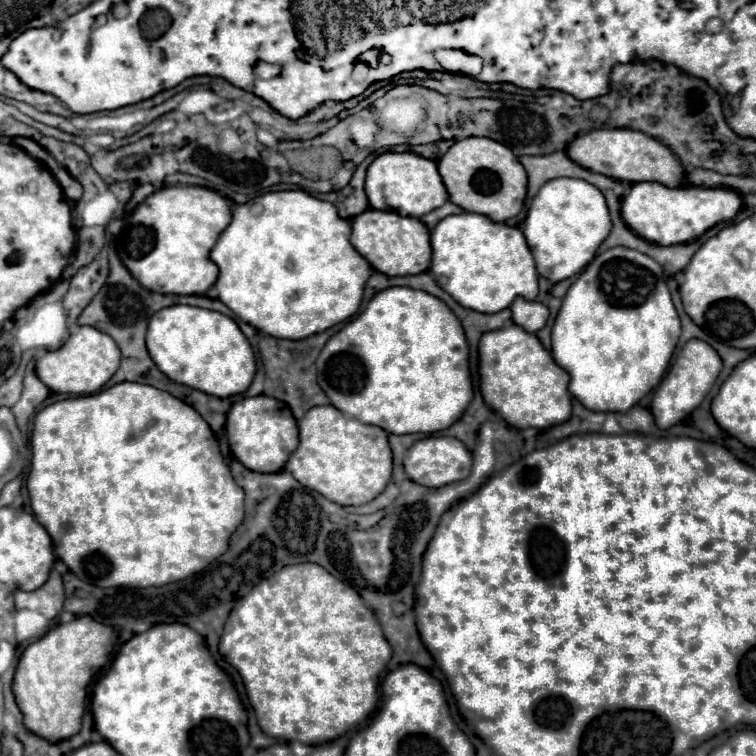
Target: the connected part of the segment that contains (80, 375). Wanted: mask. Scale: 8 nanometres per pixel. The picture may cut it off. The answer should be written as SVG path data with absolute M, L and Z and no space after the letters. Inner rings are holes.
M80 326L70 334L70 338L62 348L46 352L36 360L36 374L54 392L96 394L114 376L118 366L120 366L120 348L116 346L116 342L108 334L92 326Z

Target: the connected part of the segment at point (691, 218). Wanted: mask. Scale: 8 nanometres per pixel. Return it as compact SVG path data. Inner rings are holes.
M632 184L630 192L622 200L622 216L624 222L644 240L652 240L654 244L682 244L692 242L702 236L708 228L718 222L732 220L742 208L742 196L730 188L706 188L706 186L676 186L668 188L664 184Z

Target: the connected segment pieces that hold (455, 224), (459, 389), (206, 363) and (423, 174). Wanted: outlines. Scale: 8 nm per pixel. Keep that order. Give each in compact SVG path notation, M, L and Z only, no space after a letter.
M474 212L446 216L432 230L432 250L432 264L428 272L434 276L440 288L444 288L458 304L466 308L472 308L476 312L500 312L504 308L510 308L510 304L518 296L526 300L534 300L538 296L538 272L520 227L492 222L488 216Z
M392 286L380 290L362 314L352 318L326 342L316 358L316 370L320 388L346 416L354 416L364 424L380 426L390 434L432 434L452 426L464 414L474 396L468 356L470 350L464 328L440 298L424 290Z
M180 304L162 308L148 324L146 344L156 366L170 380L218 398L246 392L256 374L256 358L250 342L232 318L214 310Z
M384 152L368 168L366 174L366 194L368 202L376 210L392 210L400 216L420 218L448 200L446 186L436 170L436 162L422 158L414 152Z

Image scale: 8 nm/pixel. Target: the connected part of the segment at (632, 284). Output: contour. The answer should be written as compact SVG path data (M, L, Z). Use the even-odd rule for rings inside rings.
M616 246L598 254L568 288L552 328L552 358L570 376L568 390L588 410L626 412L660 384L680 338L680 318L672 304L662 266L650 256Z

